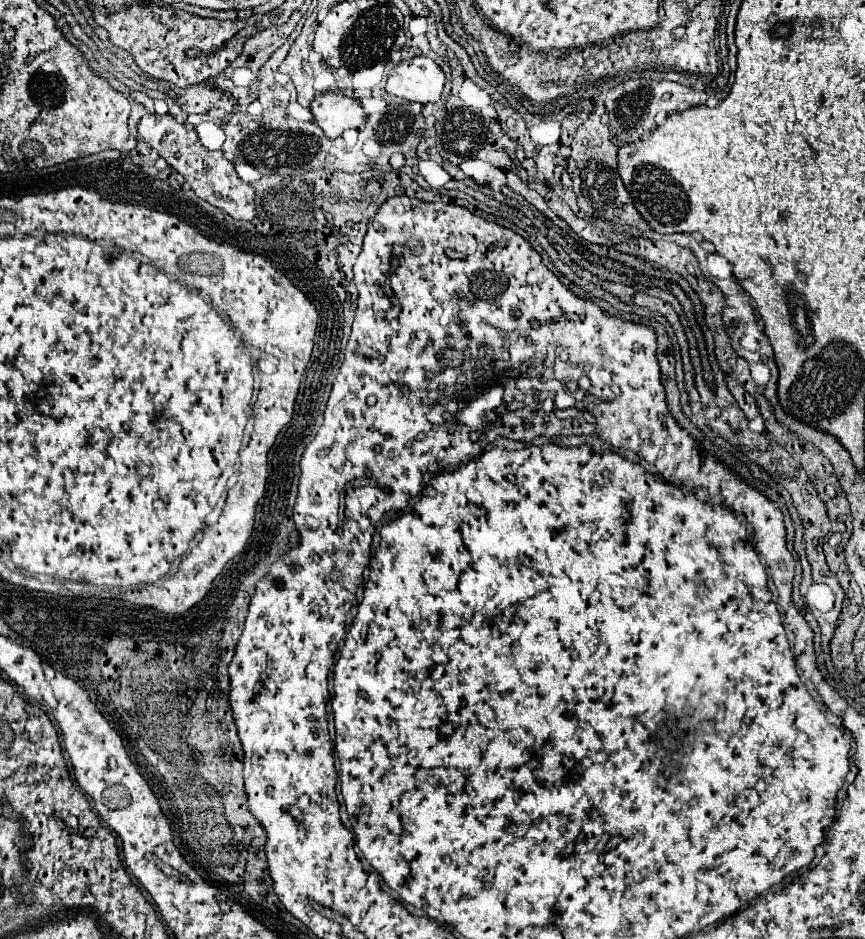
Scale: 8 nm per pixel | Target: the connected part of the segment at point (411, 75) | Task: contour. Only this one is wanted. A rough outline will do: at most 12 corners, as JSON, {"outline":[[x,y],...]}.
{"outline":[[428,57],[402,61],[386,93],[438,101],[442,69]]}

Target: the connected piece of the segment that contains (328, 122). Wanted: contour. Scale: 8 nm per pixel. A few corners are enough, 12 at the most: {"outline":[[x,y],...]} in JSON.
{"outline":[[324,93],[312,101],[314,121],[328,139],[366,121],[358,99]]}

